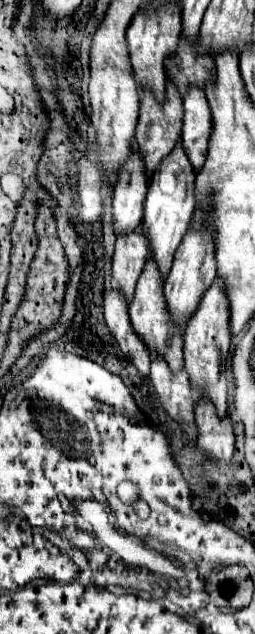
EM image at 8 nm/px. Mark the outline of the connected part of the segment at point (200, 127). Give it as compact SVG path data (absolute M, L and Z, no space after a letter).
M189 93L183 101L183 149L193 165L199 171L205 163L205 149L209 139L209 105L205 93Z

